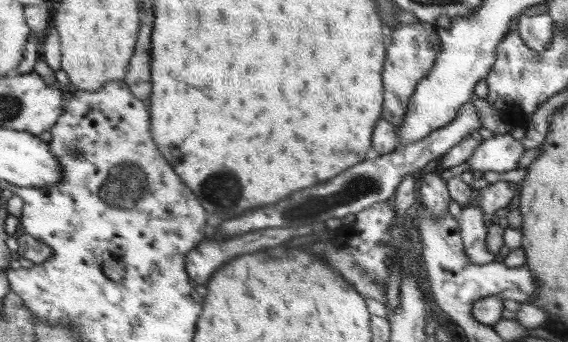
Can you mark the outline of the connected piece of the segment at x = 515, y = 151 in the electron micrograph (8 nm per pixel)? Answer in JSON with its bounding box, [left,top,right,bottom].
[467,132,525,171]

